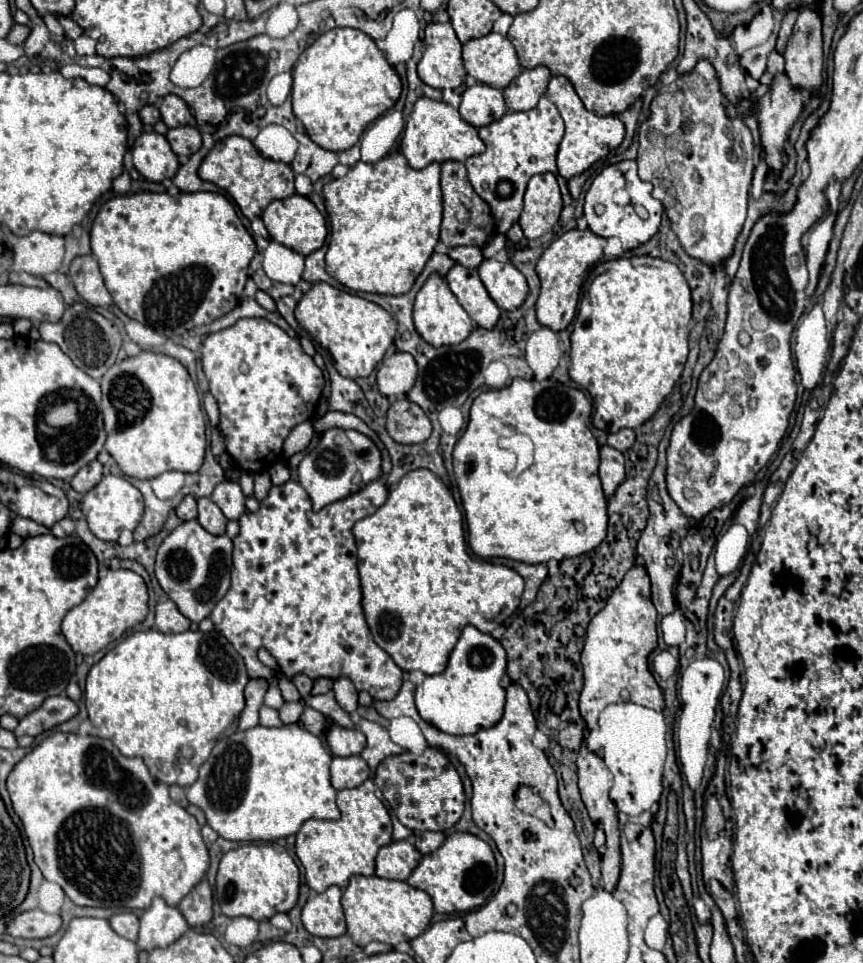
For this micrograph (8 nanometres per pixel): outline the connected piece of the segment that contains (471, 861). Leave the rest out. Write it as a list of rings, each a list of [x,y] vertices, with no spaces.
[[[453,833],[437,851],[423,857],[407,883],[429,893],[437,913],[465,913],[487,903],[495,889],[495,875],[497,867],[489,843],[471,833]]]

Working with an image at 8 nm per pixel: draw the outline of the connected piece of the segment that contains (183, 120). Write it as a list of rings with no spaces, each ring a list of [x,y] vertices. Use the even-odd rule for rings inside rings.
[[[177,95],[163,97],[159,101],[159,111],[161,111],[161,119],[167,127],[181,127],[181,125],[193,123],[193,115],[191,115],[189,105]]]

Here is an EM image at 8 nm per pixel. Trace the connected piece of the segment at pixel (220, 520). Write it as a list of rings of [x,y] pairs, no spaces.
[[[197,499],[199,505],[199,517],[197,521],[213,535],[223,535],[225,533],[225,525],[227,525],[227,517],[221,513],[221,509],[211,501],[211,499]]]

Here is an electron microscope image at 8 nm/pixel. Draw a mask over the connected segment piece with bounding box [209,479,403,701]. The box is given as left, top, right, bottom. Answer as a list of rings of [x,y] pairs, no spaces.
[[[291,479],[285,485],[271,487],[269,495],[261,501],[259,511],[241,515],[241,531],[233,539],[235,549],[231,589],[215,605],[209,617],[215,629],[225,635],[235,651],[245,659],[249,677],[273,677],[273,673],[257,659],[257,649],[263,647],[279,661],[279,667],[287,677],[293,677],[295,673],[305,673],[311,679],[349,677],[357,691],[369,691],[375,701],[387,701],[399,693],[403,671],[373,641],[363,617],[361,583],[357,573],[357,545],[351,533],[351,527],[359,519],[373,515],[385,501],[387,487],[381,481],[371,481],[361,491],[315,513],[305,489],[295,479]]]

